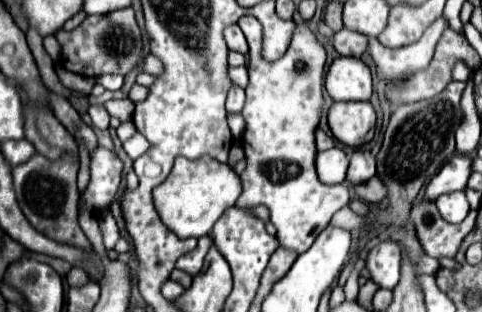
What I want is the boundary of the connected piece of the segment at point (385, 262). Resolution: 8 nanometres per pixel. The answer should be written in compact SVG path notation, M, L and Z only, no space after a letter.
M381 241L375 245L365 259L365 269L379 287L393 289L399 281L401 269L401 251L395 241Z

